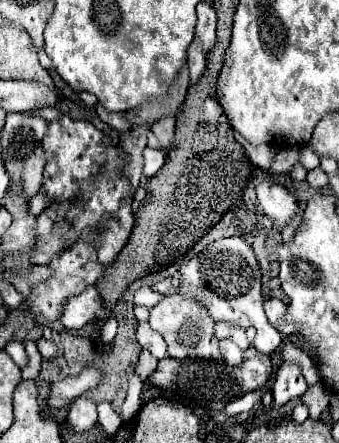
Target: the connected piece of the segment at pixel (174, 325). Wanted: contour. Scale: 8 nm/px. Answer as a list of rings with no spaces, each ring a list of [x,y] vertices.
[[[171,294],[163,302],[159,302],[155,308],[151,308],[151,318],[149,324],[155,332],[159,332],[167,346],[169,346],[169,356],[175,360],[183,358],[211,358],[217,362],[223,362],[221,350],[219,350],[219,338],[215,338],[215,320],[193,298],[185,298],[181,294]]]

